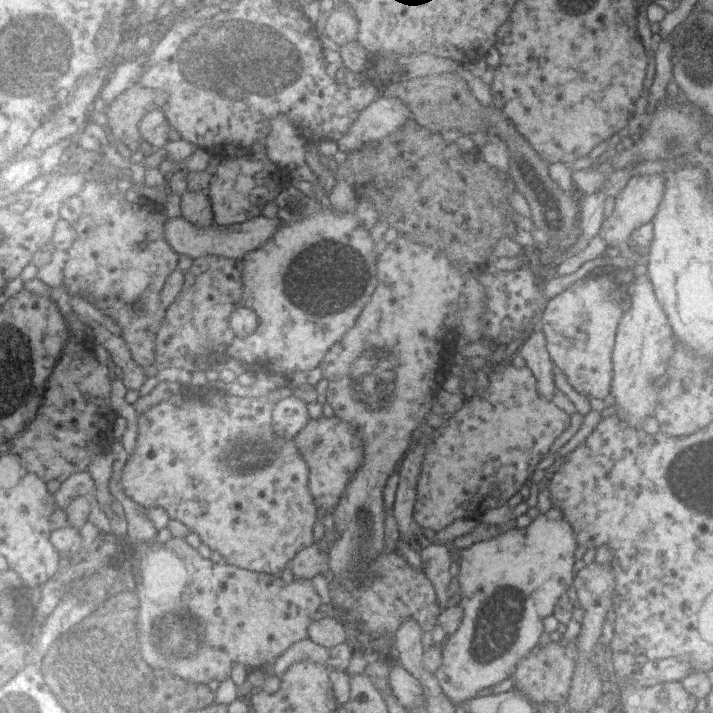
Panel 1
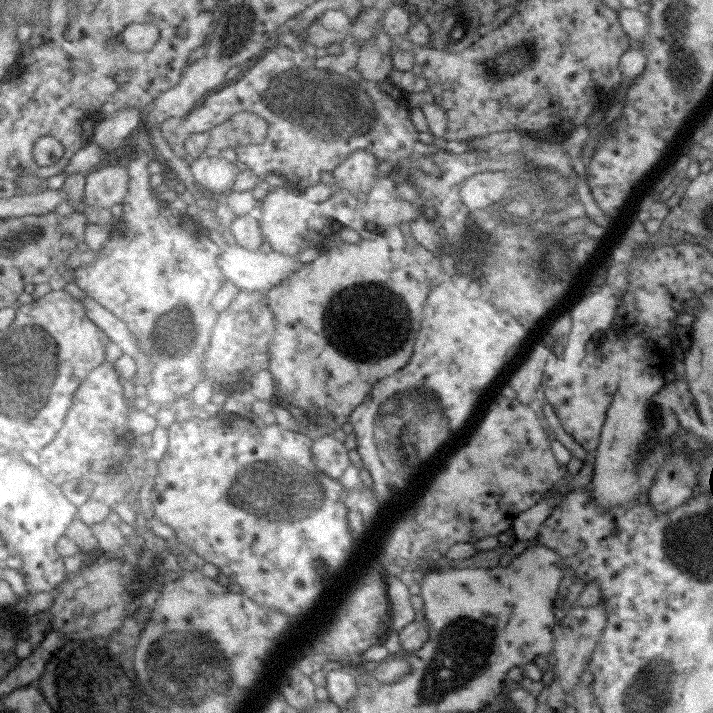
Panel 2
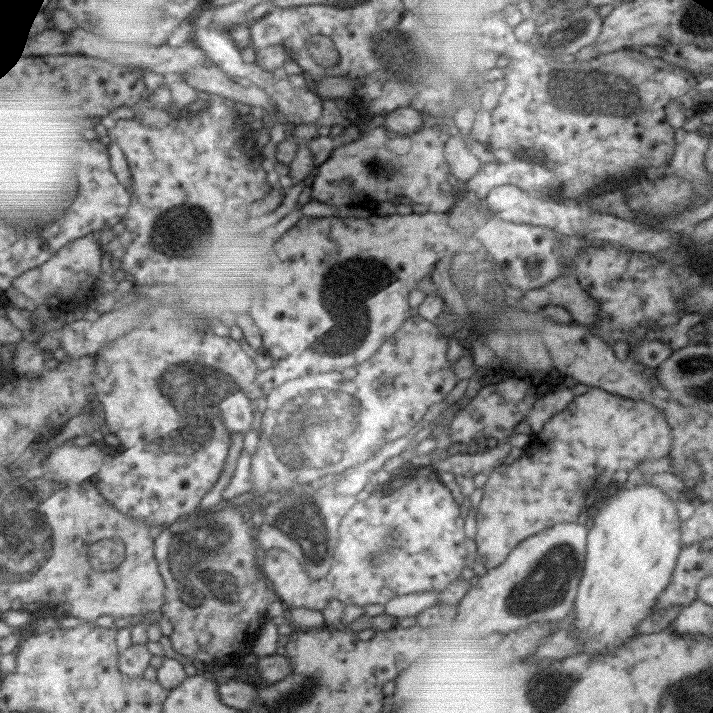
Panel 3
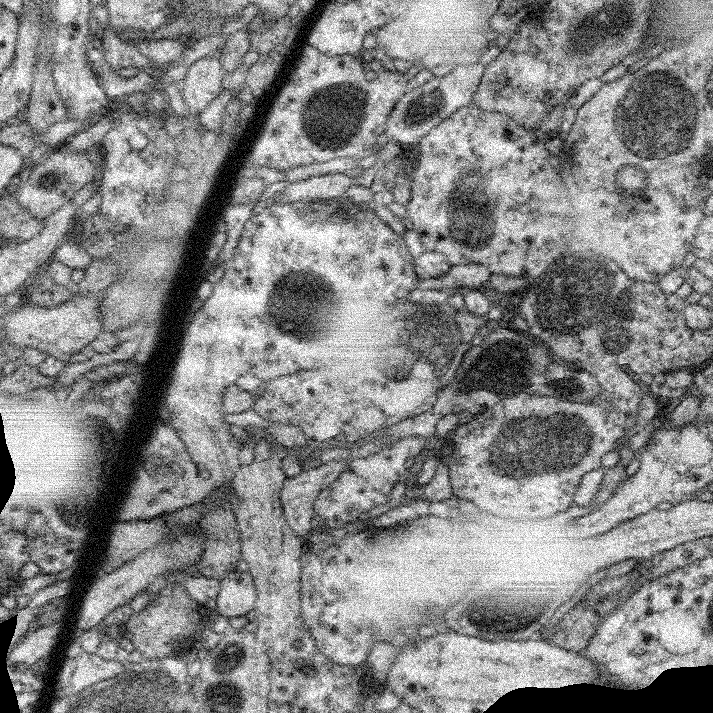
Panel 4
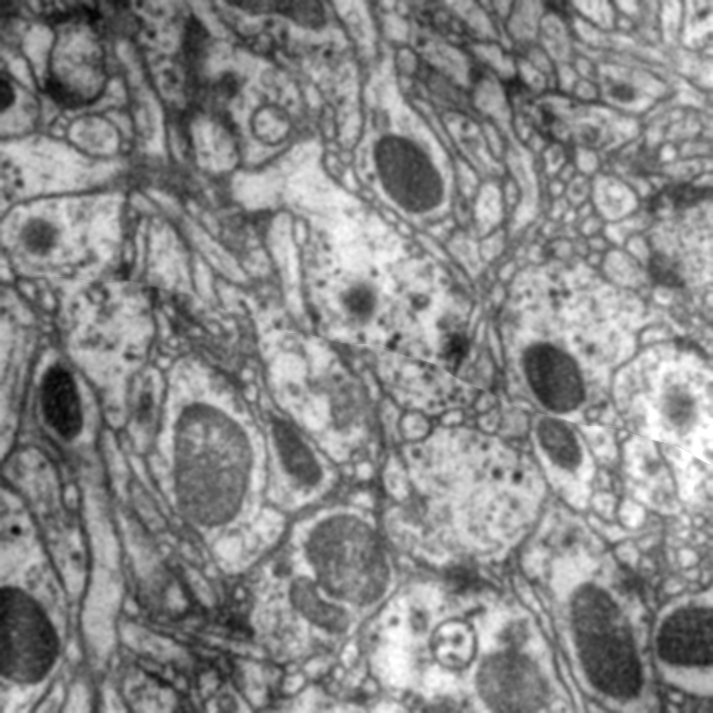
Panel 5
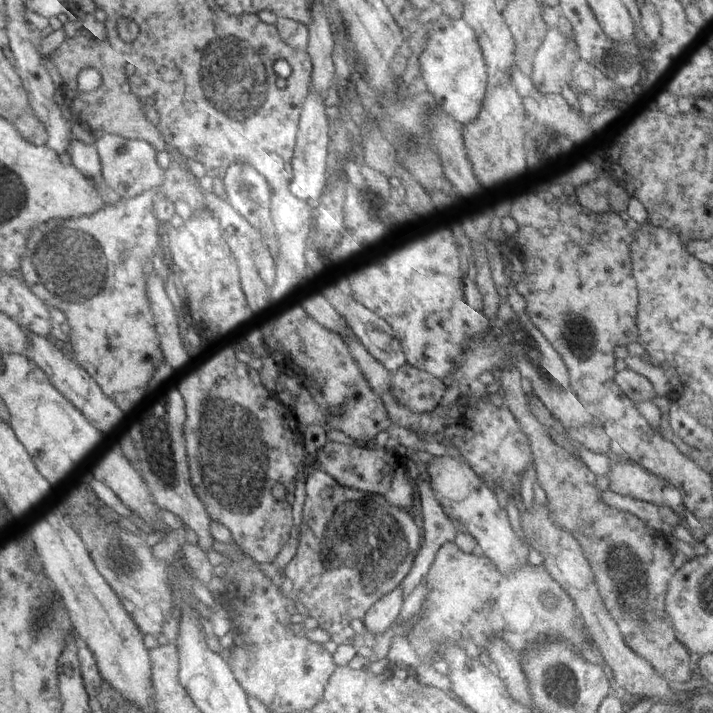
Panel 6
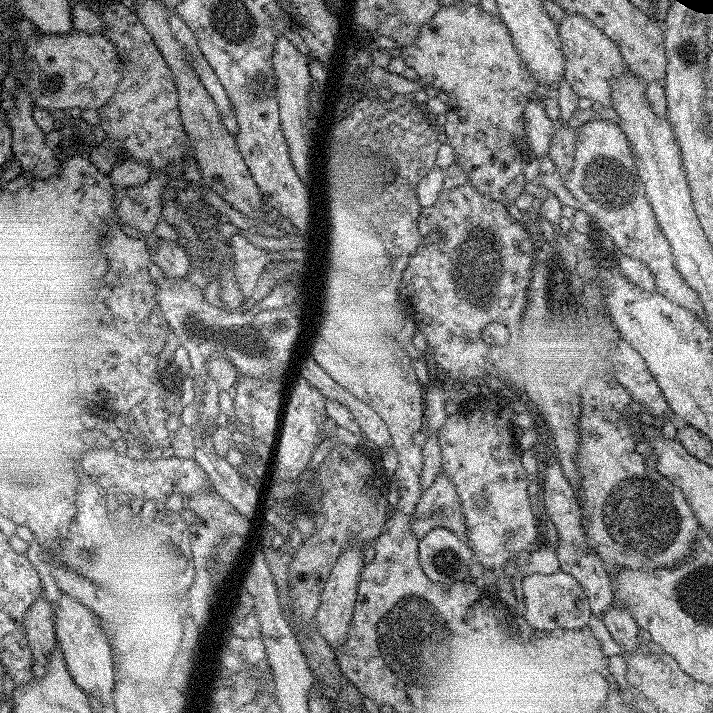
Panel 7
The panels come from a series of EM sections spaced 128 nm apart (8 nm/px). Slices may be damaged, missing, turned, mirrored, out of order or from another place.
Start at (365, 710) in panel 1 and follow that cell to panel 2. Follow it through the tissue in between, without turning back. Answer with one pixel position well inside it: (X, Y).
(296, 689)

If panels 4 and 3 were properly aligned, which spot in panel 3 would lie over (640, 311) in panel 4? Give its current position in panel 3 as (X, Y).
(190, 605)

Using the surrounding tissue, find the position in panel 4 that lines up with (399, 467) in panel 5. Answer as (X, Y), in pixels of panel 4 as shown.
(468, 270)

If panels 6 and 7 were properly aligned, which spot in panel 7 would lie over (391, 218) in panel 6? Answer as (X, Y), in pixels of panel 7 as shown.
(286, 503)

